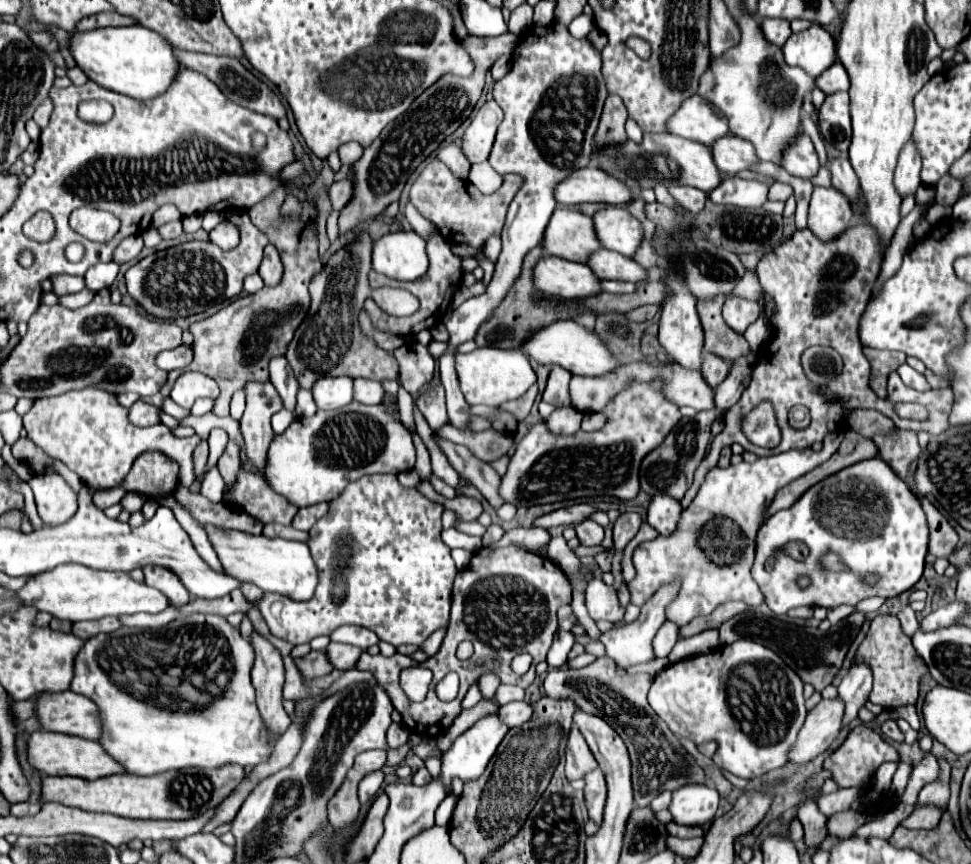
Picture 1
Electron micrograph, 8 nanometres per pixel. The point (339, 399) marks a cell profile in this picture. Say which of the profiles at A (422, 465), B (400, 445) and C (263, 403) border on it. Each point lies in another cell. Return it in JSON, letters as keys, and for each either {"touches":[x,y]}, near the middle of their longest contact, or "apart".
{"A":"apart","B":{"touches":[334,408]},"C":"apart"}

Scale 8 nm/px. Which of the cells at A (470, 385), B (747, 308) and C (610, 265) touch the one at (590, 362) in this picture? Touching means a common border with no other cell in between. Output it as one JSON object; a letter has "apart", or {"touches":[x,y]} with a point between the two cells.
{"A":{"touches":[525,353]},"B":"apart","C":"apart"}

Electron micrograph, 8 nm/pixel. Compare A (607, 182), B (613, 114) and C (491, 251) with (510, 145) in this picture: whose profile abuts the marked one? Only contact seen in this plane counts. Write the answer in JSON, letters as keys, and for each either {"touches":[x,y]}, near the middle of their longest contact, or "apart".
{"A":{"touches":[564,178]},"B":{"touches":[598,120]},"C":{"touches":[500,248]}}

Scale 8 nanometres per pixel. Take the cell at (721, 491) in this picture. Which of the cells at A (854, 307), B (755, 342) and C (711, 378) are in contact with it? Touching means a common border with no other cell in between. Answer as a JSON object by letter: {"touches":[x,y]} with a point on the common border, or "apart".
{"A":{"touches":[785,451]},"B":"apart","C":"apart"}

